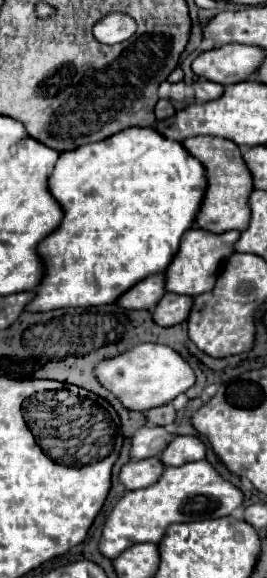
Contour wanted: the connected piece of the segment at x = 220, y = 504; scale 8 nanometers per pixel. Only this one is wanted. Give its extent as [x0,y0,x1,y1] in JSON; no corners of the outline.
[100,459,244,559]

